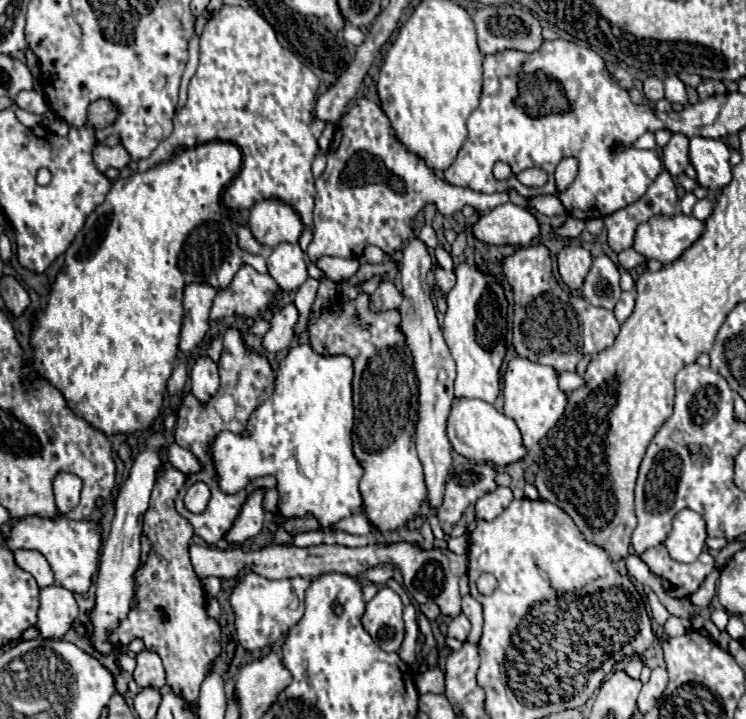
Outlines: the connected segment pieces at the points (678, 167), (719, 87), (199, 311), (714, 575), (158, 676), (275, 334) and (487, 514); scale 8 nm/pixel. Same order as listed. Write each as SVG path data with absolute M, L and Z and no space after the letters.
M672 134L670 142L662 148L662 160L664 160L664 166L666 170L672 174L672 176L678 176L686 170L686 166L690 164L690 158L688 158L688 138L684 134Z
M704 80L704 82L698 86L698 96L700 96L700 100L706 100L708 96L718 94L718 92L726 92L726 88L724 88L722 82L716 82L716 80Z
M186 284L184 288L184 320L180 330L180 350L192 354L208 332L208 314L214 302L216 290L210 284Z
M714 570L714 572L710 572L710 576L706 576L706 580L702 582L702 588L698 588L698 592L694 592L694 596L690 596L692 604L702 606L702 608L710 604L710 600L714 598L714 588L716 588L718 576L720 576L718 570Z
M142 650L138 656L138 666L134 670L134 682L140 688L152 686L152 688L162 688L166 684L166 672L164 672L164 664L160 660L160 656L156 652L150 650Z
M288 302L272 316L272 328L264 336L264 348L268 352L280 352L294 340L294 326L298 322L298 310L294 302Z
M496 488L494 492L488 492L476 502L476 518L478 520L494 520L504 512L504 508L512 502L512 490L510 488Z

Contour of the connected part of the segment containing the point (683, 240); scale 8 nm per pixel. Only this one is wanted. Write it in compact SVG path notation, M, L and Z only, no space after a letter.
M682 212L674 216L652 216L646 224L640 224L634 234L634 250L644 258L654 258L662 264L670 264L694 244L704 230L704 224Z

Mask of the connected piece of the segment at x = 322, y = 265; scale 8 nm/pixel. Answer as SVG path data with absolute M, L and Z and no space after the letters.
M322 256L322 260L316 260L314 264L324 272L324 280L332 280L336 284L354 276L360 266L356 258L344 260L344 258L330 258L330 256Z

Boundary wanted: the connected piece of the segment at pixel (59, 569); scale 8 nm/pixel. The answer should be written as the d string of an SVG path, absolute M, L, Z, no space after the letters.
M58 510L58 518L22 516L22 520L16 520L12 524L6 546L10 550L18 550L18 548L44 550L40 554L48 560L54 572L54 584L64 586L74 594L84 594L88 592L92 584L94 572L98 570L98 558L100 558L100 546L102 546L102 526L100 522L94 522L94 520L74 522L60 510Z

